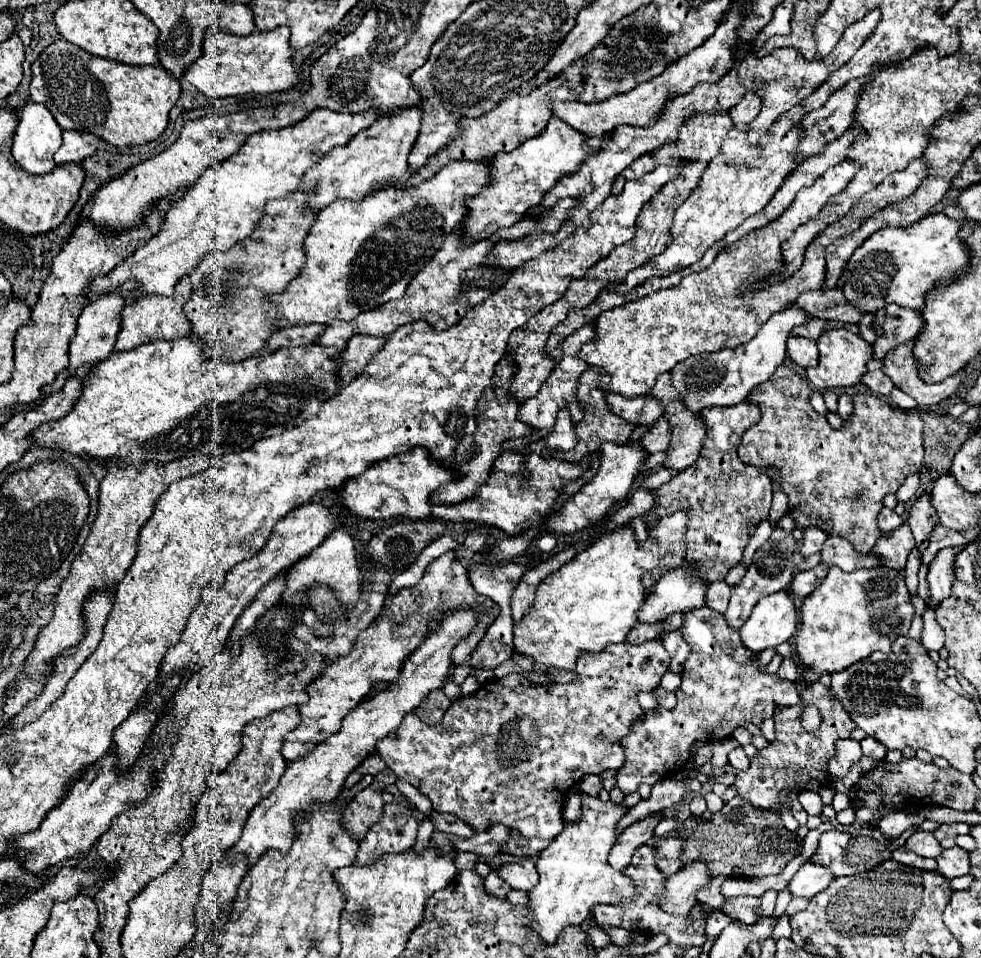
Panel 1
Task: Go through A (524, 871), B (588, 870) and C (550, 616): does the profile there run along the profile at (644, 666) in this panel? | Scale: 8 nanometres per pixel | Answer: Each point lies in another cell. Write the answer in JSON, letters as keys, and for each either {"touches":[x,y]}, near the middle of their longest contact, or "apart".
{"A":{"touches":[528,856]},"B":{"touches":[551,840]},"C":{"touches":[525,677]}}

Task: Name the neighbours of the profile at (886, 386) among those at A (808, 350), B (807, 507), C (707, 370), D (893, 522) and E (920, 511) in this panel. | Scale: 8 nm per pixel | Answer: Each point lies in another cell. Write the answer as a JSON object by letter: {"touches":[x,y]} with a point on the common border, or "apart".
{"A":"apart","B":{"touches":[878,395]},"C":"apart","D":"apart","E":"apart"}

